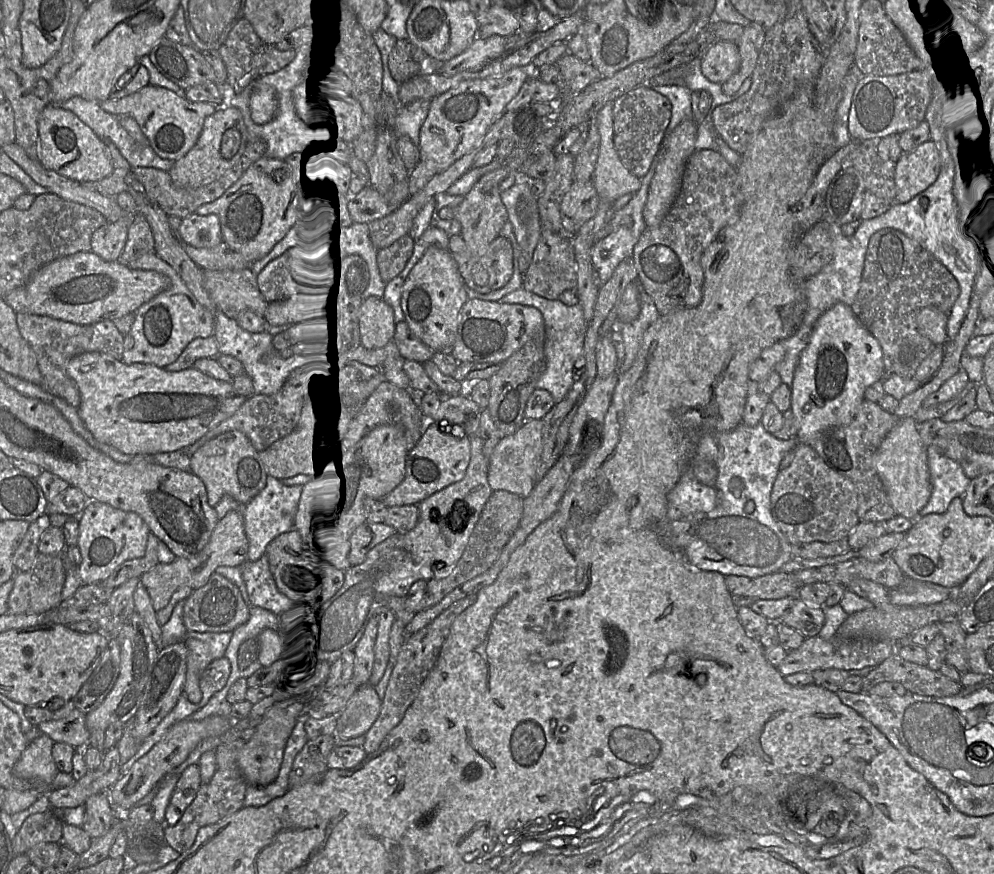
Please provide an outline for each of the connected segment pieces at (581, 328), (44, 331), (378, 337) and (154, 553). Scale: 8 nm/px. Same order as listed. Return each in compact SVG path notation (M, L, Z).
M524 287L505 295L499 301L534 306L542 313L546 330L544 351L547 366L536 383L536 389L547 390L555 404L560 402L567 395L577 378L575 363L583 354L589 323L584 318L581 306L568 306L558 299L550 300L530 292Z
M17 313L17 325L22 337L35 352L42 377L40 386L76 408L81 398L76 383L67 374L67 363L73 357L86 352L106 353L117 360L122 358L124 335L119 332L112 320L75 324L50 316Z
M370 296L359 309L360 343L366 349L384 347L394 339L396 322L394 311L383 298Z
M150 532L148 535L145 554L140 558L125 561L101 583L108 588L117 588L131 578L140 578L142 574L159 563L158 542L159 539Z

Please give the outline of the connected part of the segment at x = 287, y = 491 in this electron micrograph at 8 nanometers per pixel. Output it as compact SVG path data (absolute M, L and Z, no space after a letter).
M268 475L265 487L247 504L242 504L233 497L224 495L214 508L219 520L232 510L242 514L249 544L247 561L256 561L265 555L266 547L276 537L296 528L295 517L301 492L302 486L287 486L280 479Z

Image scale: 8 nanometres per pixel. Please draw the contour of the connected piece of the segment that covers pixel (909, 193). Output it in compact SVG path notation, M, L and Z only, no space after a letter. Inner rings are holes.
M931 139L913 150L903 152L895 167L895 202L909 202L932 185L939 172L940 156L936 144Z

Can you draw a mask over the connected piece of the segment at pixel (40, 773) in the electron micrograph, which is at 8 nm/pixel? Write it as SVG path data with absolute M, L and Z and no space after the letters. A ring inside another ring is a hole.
M44 733L30 742L15 763L13 774L18 778L51 785L57 773L60 772L52 757L54 743Z

